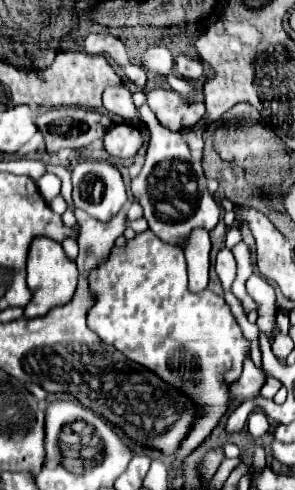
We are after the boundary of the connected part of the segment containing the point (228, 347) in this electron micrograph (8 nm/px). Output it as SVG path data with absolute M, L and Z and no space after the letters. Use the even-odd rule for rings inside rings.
M150 229L136 233L134 239L126 241L124 247L114 247L108 260L91 271L88 277L90 289L94 291L96 304L88 311L86 323L96 335L108 343L114 345L118 351L122 351L128 359L148 367L154 371L158 377L162 377L166 383L182 389L190 397L200 401L202 409L202 419L190 431L188 439L184 439L182 447L176 453L176 465L190 455L216 427L220 417L226 413L230 397L226 391L226 383L232 383L240 377L242 373L242 363L246 357L250 357L250 341L242 335L242 329L232 315L228 303L218 297L216 293L202 291L202 295L192 295L188 291L186 283L186 259L184 251L178 245L170 245L160 241Z

